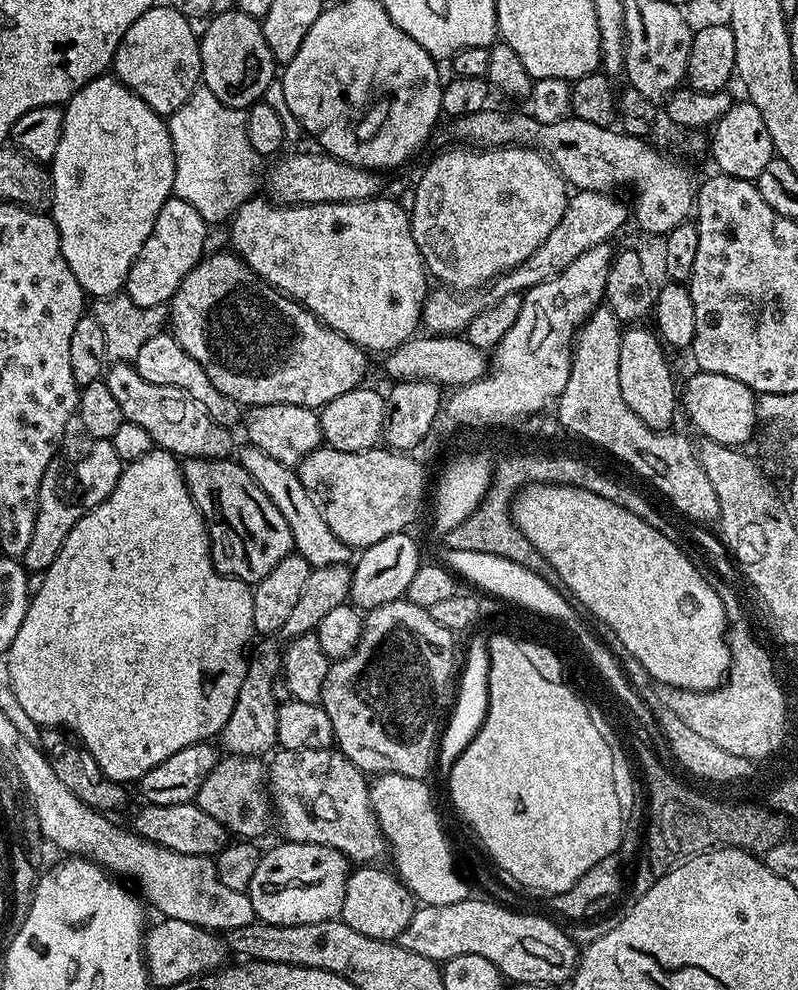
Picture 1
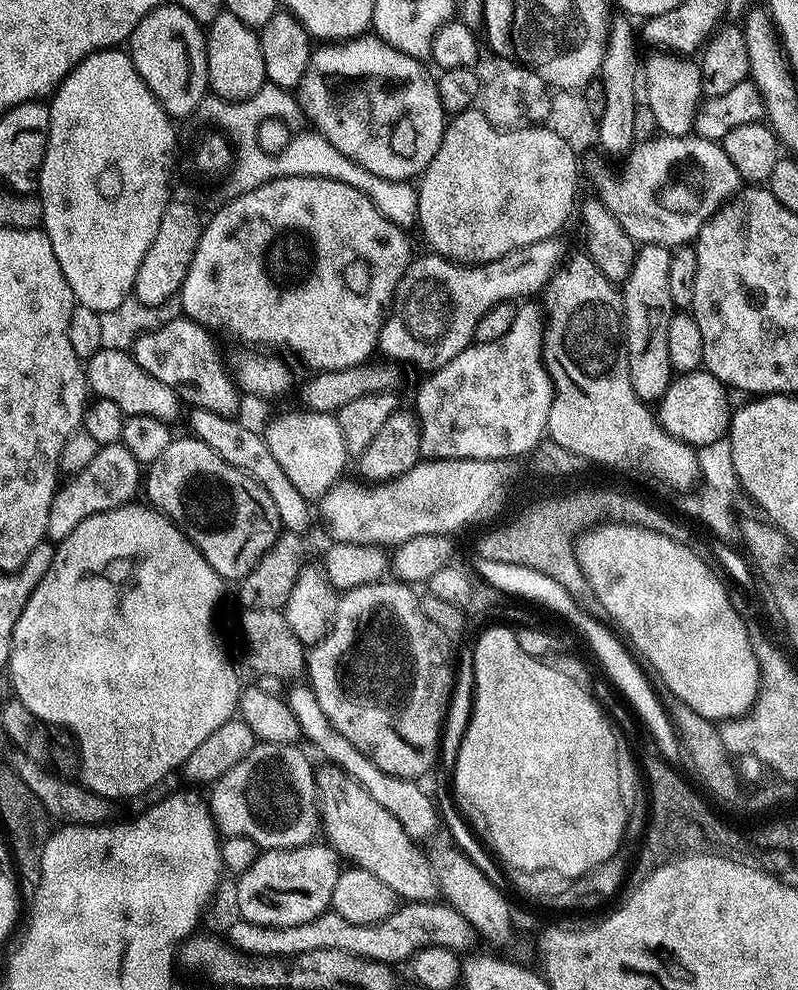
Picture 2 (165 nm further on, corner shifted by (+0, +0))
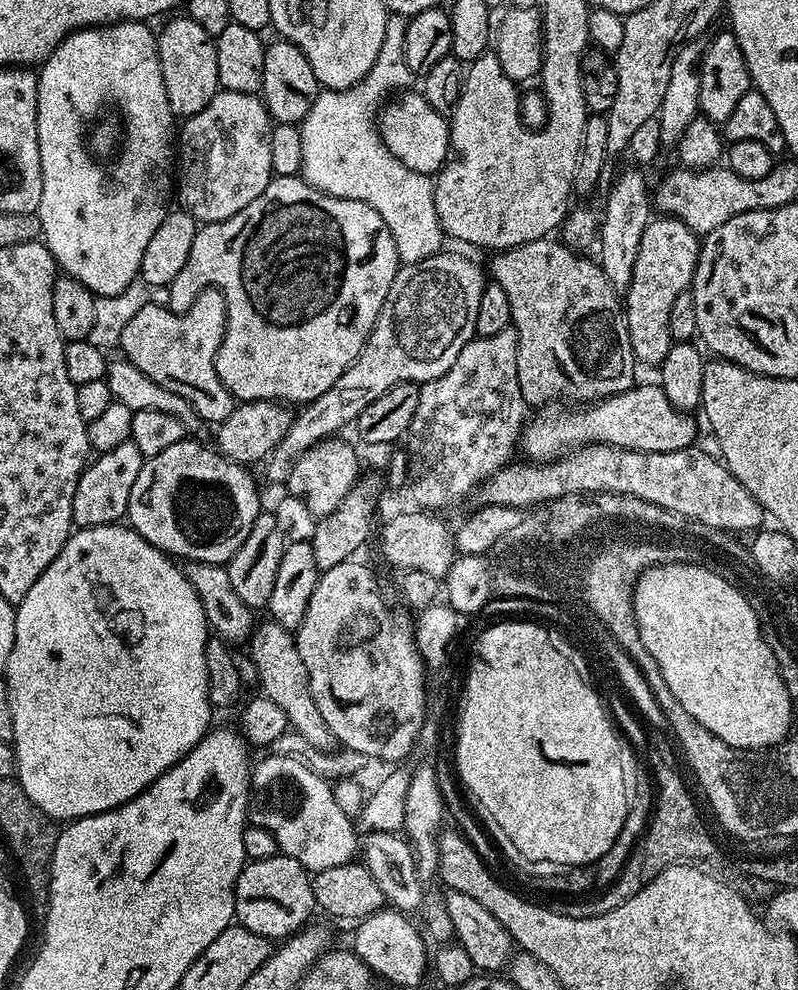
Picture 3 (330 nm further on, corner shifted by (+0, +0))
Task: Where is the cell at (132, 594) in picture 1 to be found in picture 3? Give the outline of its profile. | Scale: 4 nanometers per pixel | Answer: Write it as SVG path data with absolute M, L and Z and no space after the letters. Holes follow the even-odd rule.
M123 523L81 528L73 531L58 558L54 558L54 562L50 562L50 566L42 570L38 582L30 586L26 598L15 605L16 633L6 673L14 718L14 734L11 739L16 753L14 776L30 802L34 802L34 806L38 806L57 822L71 822L82 816L108 812L111 808L117 808L119 804L134 799L160 775L173 768L210 731L214 705L208 698L208 619L194 586L190 586L187 571L176 564L179 563L167 552L158 550Z

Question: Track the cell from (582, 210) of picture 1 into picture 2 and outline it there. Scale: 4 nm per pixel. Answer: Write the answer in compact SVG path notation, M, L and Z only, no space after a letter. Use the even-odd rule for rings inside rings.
M553 238L534 242L485 264L458 264L435 254L417 255L392 295L384 325L380 327L379 355L389 356L400 364L413 364L424 374L446 366L450 358L473 343L478 318L490 306L543 293L562 260L558 241Z

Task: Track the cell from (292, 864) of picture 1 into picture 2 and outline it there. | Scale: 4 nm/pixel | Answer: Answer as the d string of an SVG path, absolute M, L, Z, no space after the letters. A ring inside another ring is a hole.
M313 842L305 848L261 851L254 866L239 873L237 879L240 880L236 884L239 919L275 928L310 922L331 909L334 885L337 884L341 871L341 857L324 842Z

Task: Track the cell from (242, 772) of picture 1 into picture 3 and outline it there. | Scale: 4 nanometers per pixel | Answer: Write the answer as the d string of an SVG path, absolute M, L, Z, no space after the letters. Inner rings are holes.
M271 754L253 763L248 785L248 824L270 830L280 852L294 858L309 873L342 866L358 852L358 833L345 805L334 802L332 784L293 756Z

